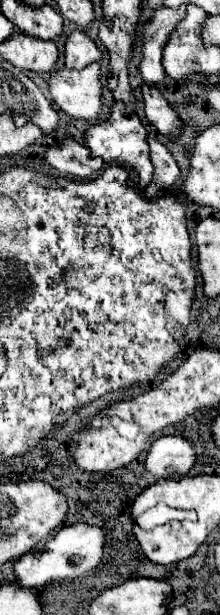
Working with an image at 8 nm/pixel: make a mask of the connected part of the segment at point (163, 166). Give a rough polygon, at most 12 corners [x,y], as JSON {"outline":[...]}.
{"outline":[[150,136],[154,178],[146,198],[180,180],[180,168],[164,144]]}

